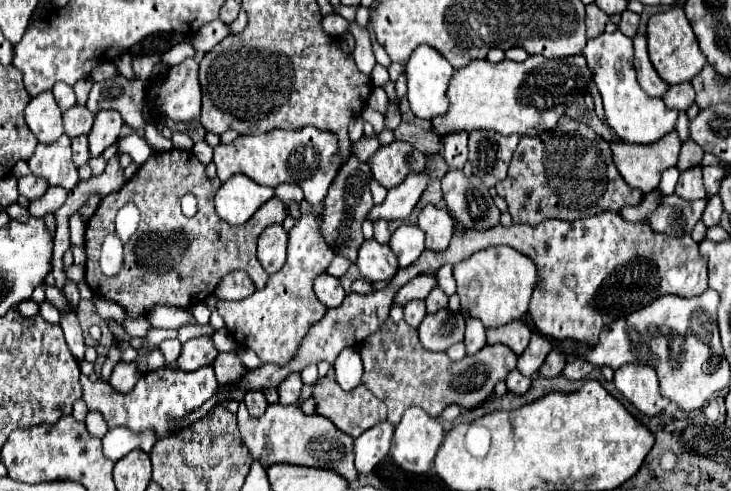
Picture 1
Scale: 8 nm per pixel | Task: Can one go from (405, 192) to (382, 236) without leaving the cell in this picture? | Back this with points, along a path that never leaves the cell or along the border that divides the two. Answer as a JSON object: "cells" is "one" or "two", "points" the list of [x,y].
{"cells":"two","points":[[373,224],[378,219],[383,218],[389,222]]}

